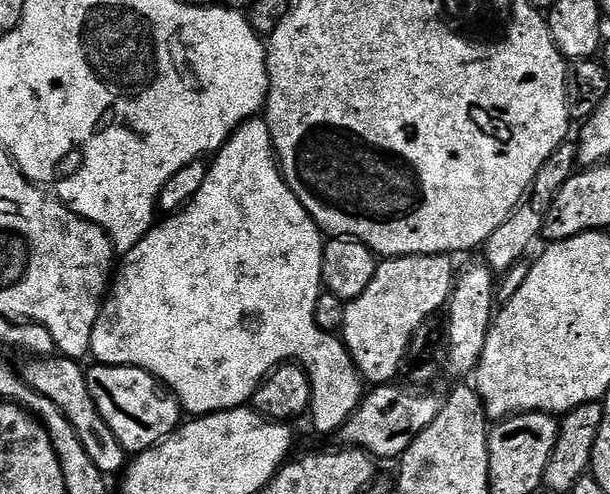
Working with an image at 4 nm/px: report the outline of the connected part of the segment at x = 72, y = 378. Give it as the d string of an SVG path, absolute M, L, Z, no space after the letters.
M31 355L24 361L27 362L23 366L18 366L19 376L23 378L26 385L33 387L33 391L45 395L45 399L49 399L53 403L57 403L57 407L61 407L61 411L69 419L69 423L73 423L73 431L77 431L85 451L89 454L89 459L93 459L93 464L97 467L97 471L101 471L105 475L122 474L128 464L129 454L117 439L117 435L113 435L113 431L109 431L105 419L101 419L101 415L97 411L97 403L93 403L93 395L89 395L89 383L84 366L79 366L82 364L78 360L62 355Z

